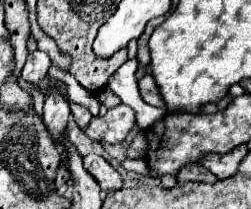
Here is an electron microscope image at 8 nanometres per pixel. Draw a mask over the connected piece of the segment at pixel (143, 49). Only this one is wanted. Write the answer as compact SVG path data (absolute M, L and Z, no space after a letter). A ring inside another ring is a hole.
M162 17L152 19L150 23L147 23L145 30L142 33L142 37L138 39L138 59L140 59L140 65L150 65L151 57L148 41L154 31L154 27L160 25L160 23L162 23Z

